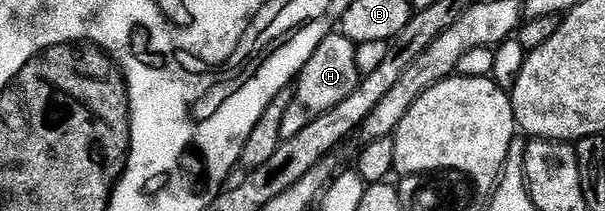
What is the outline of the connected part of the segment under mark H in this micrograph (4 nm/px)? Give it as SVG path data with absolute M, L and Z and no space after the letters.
M334 30L314 50L310 62L306 62L304 69L294 81L292 101L286 106L286 114L282 118L281 141L294 138L303 128L310 126L314 118L322 118L326 110L338 106L338 102L346 102L350 94L360 85L361 74L356 65L356 45L350 38L346 38L339 31Z

